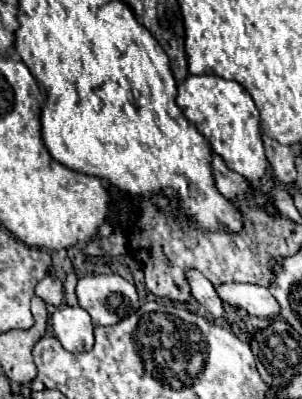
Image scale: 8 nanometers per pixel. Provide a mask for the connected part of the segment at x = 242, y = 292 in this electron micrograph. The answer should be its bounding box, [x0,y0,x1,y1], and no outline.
[216,283,280,319]

